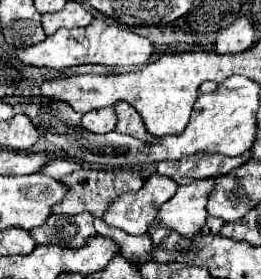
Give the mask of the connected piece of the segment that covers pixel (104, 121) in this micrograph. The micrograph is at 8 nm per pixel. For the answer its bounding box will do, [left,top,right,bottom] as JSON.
[80,107,116,133]

